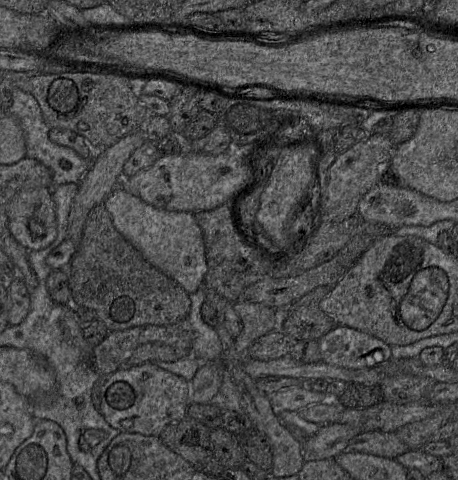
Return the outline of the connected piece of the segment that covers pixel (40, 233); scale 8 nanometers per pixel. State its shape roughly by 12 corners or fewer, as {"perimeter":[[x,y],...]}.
{"perimeter":[[20,190],[8,227],[28,251],[57,237],[52,193]]}

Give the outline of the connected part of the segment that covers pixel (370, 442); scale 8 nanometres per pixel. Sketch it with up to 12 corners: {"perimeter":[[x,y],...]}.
{"perimeter":[[396,432],[358,434],[348,449],[390,459],[409,451]]}

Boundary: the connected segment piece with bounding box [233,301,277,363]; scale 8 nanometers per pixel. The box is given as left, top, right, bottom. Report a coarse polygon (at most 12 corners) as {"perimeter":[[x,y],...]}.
{"perimeter":[[234,302],[243,325],[234,345],[239,360],[250,359],[253,342],[277,329],[275,308]]}

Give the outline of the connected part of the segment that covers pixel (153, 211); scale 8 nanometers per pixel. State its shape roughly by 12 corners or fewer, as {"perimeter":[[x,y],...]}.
{"perimeter":[[121,186],[103,205],[116,230],[188,294],[203,285],[194,213]]}

